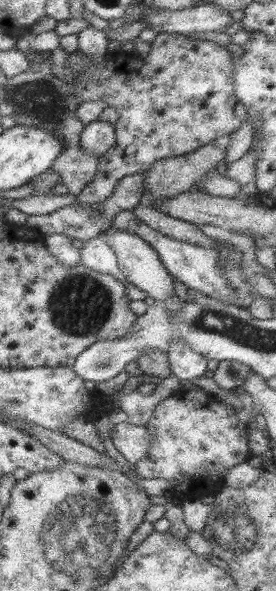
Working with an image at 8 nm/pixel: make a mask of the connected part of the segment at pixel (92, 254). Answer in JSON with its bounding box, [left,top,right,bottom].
[79,235,126,283]

